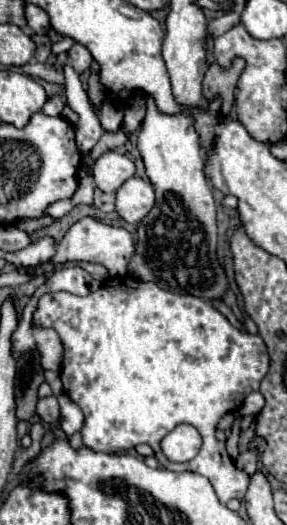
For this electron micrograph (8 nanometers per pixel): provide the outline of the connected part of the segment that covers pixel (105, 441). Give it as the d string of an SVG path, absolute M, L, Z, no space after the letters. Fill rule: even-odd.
M124 276L124 278L110 278L102 284L104 288L98 288L96 292L90 292L90 296L74 296L74 294L68 294L68 292L50 292L50 294L44 294L40 300L38 300L38 306L36 306L36 312L32 316L32 322L34 326L38 328L54 328L64 344L64 364L62 364L62 370L60 370L60 376L62 376L62 384L64 384L64 394L68 394L70 398L74 398L74 402L80 406L82 414L84 414L84 424L82 424L82 442L86 448L94 450L94 452L106 452L106 454L118 454L118 452L124 452L124 450L132 450L136 448L138 444L148 444L154 448L156 452L156 458L158 462L166 468L166 470L172 470L172 472L196 472L196 474L202 474L210 480L210 484L214 486L216 490L216 496L222 504L226 504L228 500L232 498L238 498L242 500L244 498L244 492L248 488L248 474L246 472L240 472L232 458L228 456L226 452L226 446L222 442L216 440L214 432L216 432L216 424L218 420L226 414L226 412L232 412L236 410L238 406L242 406L244 398L258 390L262 378L266 376L268 372L268 364L270 364L270 358L268 358L268 352L266 352L266 346L262 342L260 336L252 336L252 334L246 334L246 332L240 332L238 328L234 328L210 302L202 300L202 298L196 298L196 296L182 296L182 294L172 294L172 292L166 292L162 288L158 288L156 284L150 284L150 282L142 282L142 280L134 280L132 276ZM178 424L192 424L194 428L198 428L204 444L198 452L196 458L188 460L188 462L170 462L164 452L160 450L160 440L168 434L168 426L178 426Z

